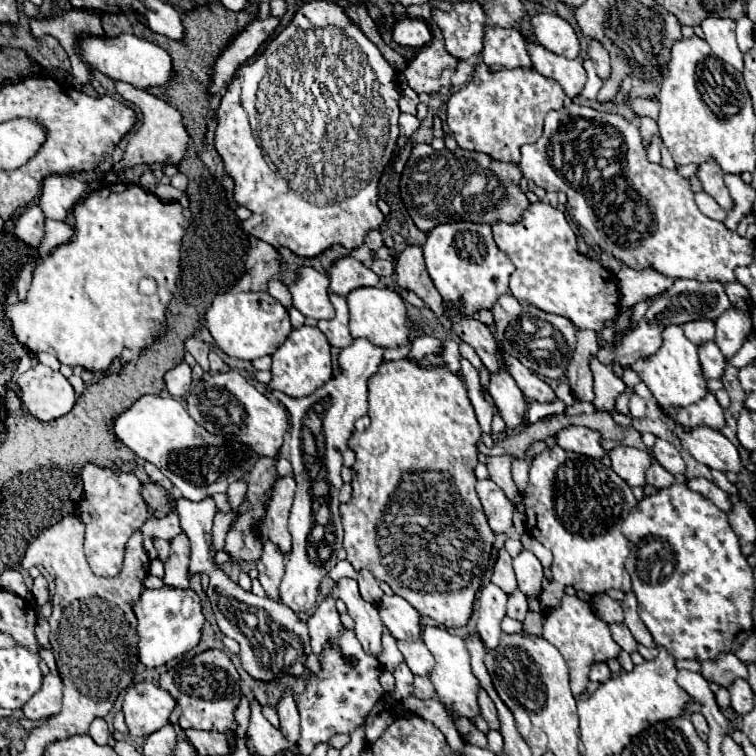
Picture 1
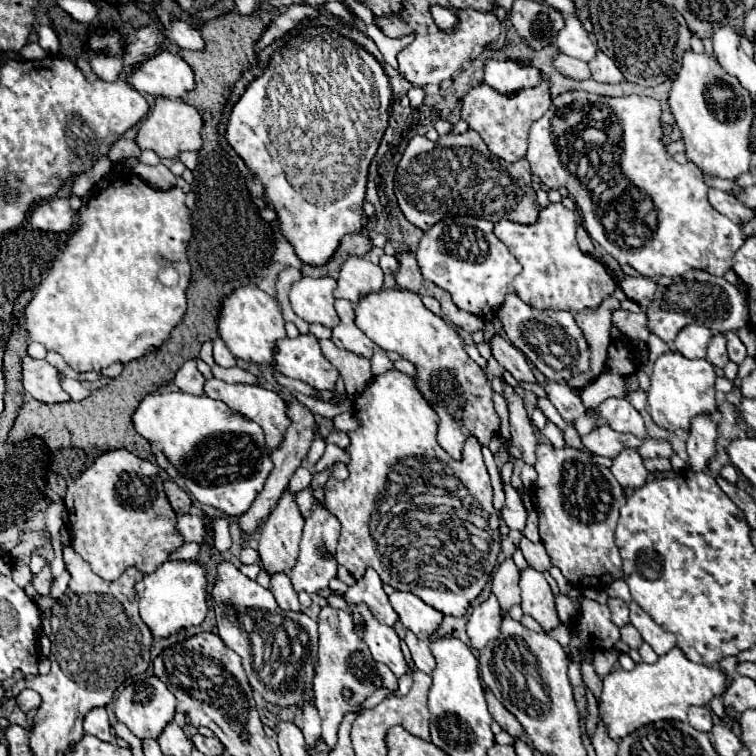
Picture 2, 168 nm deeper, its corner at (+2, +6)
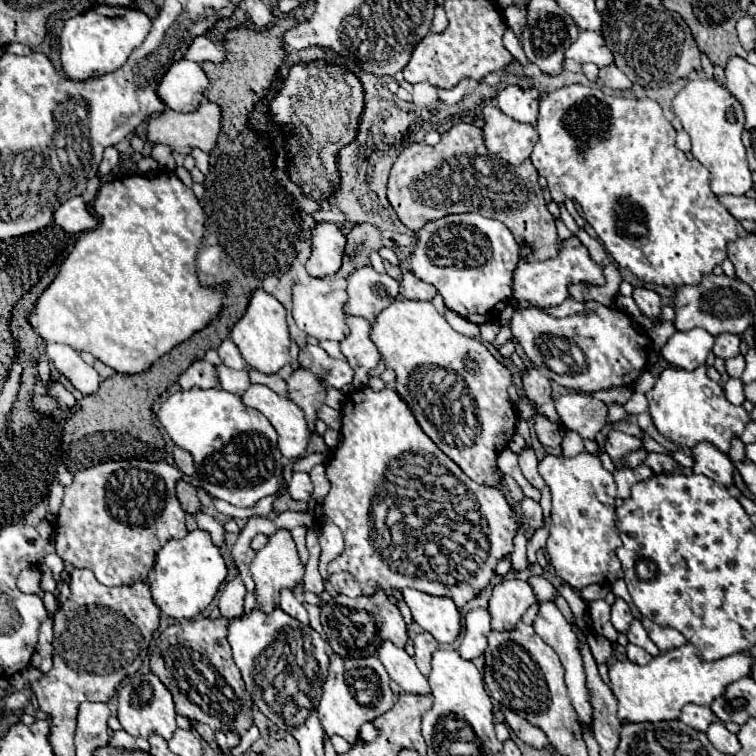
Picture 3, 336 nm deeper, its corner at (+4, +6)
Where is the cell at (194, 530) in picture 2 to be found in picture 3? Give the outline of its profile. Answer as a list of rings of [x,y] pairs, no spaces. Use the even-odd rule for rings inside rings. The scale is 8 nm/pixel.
[[[195,513],[195,523],[197,523],[199,529],[203,529],[203,531],[207,531],[211,535],[211,541],[215,545],[223,545],[223,531],[225,529],[211,515],[207,515],[207,513]]]

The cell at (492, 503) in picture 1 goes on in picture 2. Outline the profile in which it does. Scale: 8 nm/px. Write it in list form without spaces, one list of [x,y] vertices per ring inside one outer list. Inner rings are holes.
[[[503,483],[503,489],[505,489],[505,509],[501,511],[503,519],[509,525],[509,529],[523,531],[527,525],[527,509],[523,507],[521,495],[509,483]]]

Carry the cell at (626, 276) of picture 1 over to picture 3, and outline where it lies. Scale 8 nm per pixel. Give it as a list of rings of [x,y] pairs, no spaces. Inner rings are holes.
[[[635,287],[633,299],[639,305],[641,313],[645,313],[647,317],[657,317],[661,313],[661,297],[655,291],[647,287]]]

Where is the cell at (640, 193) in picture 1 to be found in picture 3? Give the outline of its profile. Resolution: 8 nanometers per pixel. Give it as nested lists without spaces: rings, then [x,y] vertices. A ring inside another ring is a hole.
[[[567,85],[555,93],[549,93],[545,99],[541,99],[539,117],[537,117],[537,131],[539,131],[541,139],[531,153],[531,163],[535,165],[537,173],[547,179],[547,187],[551,191],[553,201],[563,203],[565,199],[573,199],[575,203],[579,203],[583,209],[583,219],[593,227],[593,231],[597,233],[597,237],[601,239],[601,243],[605,245],[609,255],[615,259],[615,263],[621,269],[629,269],[633,275],[637,275],[645,283],[657,283],[657,285],[665,285],[665,287],[675,287],[675,285],[685,285],[685,283],[697,285],[705,275],[709,275],[713,271],[715,265],[723,263],[723,259],[727,257],[727,243],[737,239],[737,237],[747,235],[747,231],[741,227],[741,223],[731,213],[727,213],[727,209],[723,209],[723,205],[719,203],[715,193],[709,189],[709,181],[711,181],[709,171],[699,161],[687,159],[685,153],[677,149],[675,129],[663,117],[663,109],[653,99],[605,95],[599,89],[589,89],[583,85]]]

